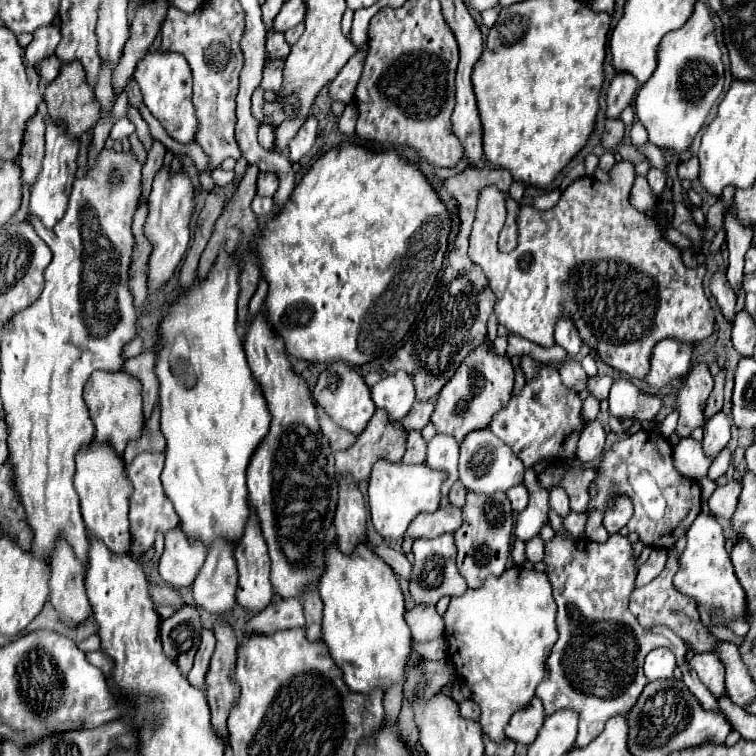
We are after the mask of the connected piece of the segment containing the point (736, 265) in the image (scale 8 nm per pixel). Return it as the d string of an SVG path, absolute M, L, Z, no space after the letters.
M726 212L726 242L728 242L728 252L730 252L730 264L728 264L728 282L736 292L736 314L744 308L744 288L742 288L742 278L744 278L744 254L752 244L752 228L742 226L736 222L732 212Z

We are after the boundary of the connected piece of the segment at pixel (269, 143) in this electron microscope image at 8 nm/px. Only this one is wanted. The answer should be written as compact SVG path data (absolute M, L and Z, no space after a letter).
M260 124L260 130L258 130L258 142L262 144L262 148L270 150L274 148L274 128L270 124Z

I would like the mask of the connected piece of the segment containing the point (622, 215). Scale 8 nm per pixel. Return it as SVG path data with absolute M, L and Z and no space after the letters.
M618 162L610 176L612 180L606 184L596 182L596 190L592 178L588 176L574 180L562 192L558 204L546 212L522 206L516 218L518 246L510 254L502 254L498 250L498 232L504 226L506 216L504 196L494 186L482 188L482 194L478 194L480 210L476 210L468 254L478 266L482 266L490 288L496 294L494 314L498 324L530 342L552 346L558 318L570 318L578 328L582 342L594 348L602 362L628 374L632 380L642 380L650 370L650 352L660 340L676 338L700 344L712 334L714 312L702 288L706 268L686 268L680 250L664 236L666 224L656 216L638 212L630 206L630 166L620 166Z

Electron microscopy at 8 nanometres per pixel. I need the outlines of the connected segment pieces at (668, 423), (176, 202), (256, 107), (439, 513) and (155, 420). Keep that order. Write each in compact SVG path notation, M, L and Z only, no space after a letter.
M672 412L672 414L668 414L668 416L664 418L664 422L660 424L660 432L662 432L664 438L670 438L670 436L674 434L674 430L676 430L676 420L678 420L678 414L676 414L676 412Z
M160 170L154 178L152 192L148 196L148 218L144 224L144 234L152 244L152 254L146 266L148 276L148 292L158 292L174 274L182 256L190 244L190 216L194 210L194 192L188 176L178 172L172 176L168 170Z
M258 86L252 96L252 112L258 118L258 122L262 122L262 104L264 104L264 88Z
M448 504L444 508L438 508L434 514L418 514L410 528L406 530L404 538L432 538L444 532L456 532L456 528L460 528L462 524L462 514L460 508Z
M156 404L156 408L152 410L152 416L146 422L144 434L130 442L124 454L124 462L128 464L136 454L140 452L162 452L166 448L166 440L162 440L162 430L160 430L160 408Z

